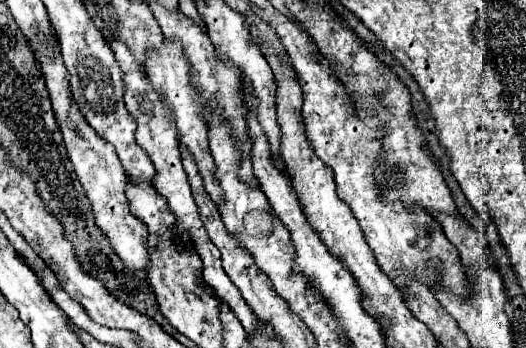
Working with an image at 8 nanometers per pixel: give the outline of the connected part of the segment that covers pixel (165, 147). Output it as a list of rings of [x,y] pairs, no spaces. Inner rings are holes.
[[[109,42],[115,60],[119,62],[119,68],[123,70],[123,84],[125,84],[125,106],[129,110],[129,114],[135,116],[137,122],[137,132],[135,132],[135,140],[137,144],[147,152],[147,156],[151,158],[151,162],[155,164],[155,176],[153,176],[153,186],[157,188],[157,192],[161,196],[167,198],[171,212],[177,216],[177,228],[179,228],[179,236],[183,240],[183,244],[197,252],[203,260],[203,278],[207,284],[213,286],[217,298],[221,302],[225,302],[235,316],[243,322],[243,328],[247,332],[255,330],[255,314],[251,312],[251,308],[243,302],[243,296],[239,294],[239,290],[235,288],[235,284],[227,278],[223,266],[221,266],[221,258],[219,258],[219,248],[209,240],[207,230],[203,228],[203,222],[199,218],[197,212],[197,204],[191,196],[189,190],[189,182],[187,182],[187,172],[181,166],[181,154],[179,154],[179,142],[175,138],[175,130],[171,130],[171,122],[167,122],[167,114],[171,114],[171,110],[167,110],[167,106],[163,106],[163,102],[159,102],[159,94],[155,94],[155,88],[151,86],[151,80],[147,78],[147,74],[143,74],[143,70],[139,70],[139,66],[135,66],[135,58],[131,58],[131,50],[127,50],[127,46],[123,46],[123,42]]]

